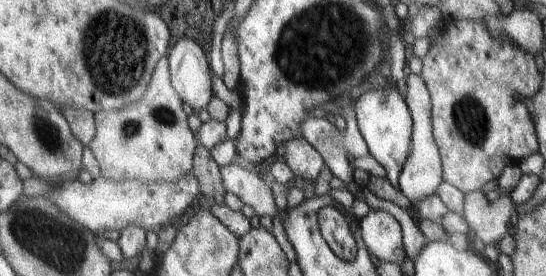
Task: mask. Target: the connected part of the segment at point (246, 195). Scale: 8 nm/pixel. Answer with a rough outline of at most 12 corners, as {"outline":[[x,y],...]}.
{"outline":[[236,163],[219,167],[226,192],[259,217],[278,215],[277,196]]}

